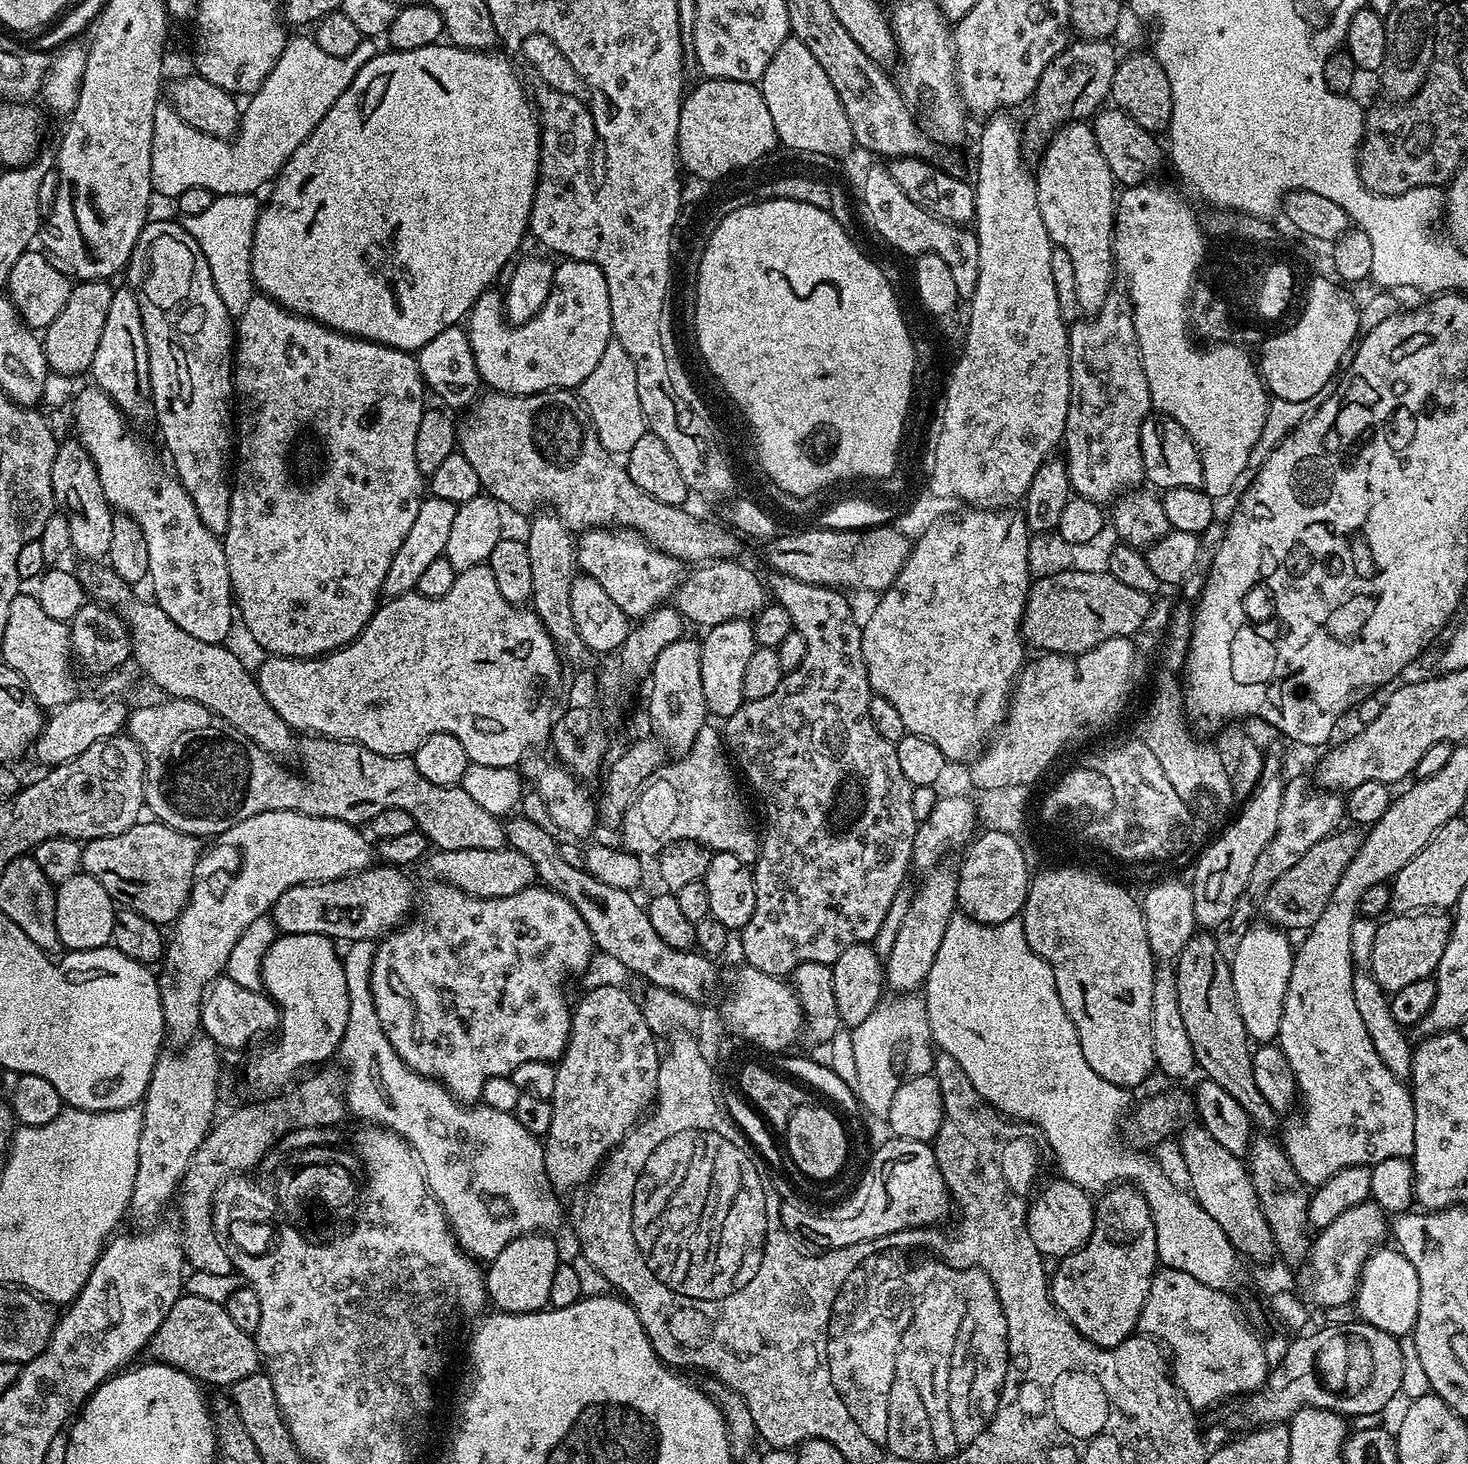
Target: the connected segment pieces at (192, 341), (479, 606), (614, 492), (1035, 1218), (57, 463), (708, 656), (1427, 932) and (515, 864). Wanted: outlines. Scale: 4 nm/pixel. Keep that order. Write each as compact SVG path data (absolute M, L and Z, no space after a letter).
M149 219L144 225L142 234L138 234L138 242L128 259L126 269L127 287L131 288L134 298L138 298L138 310L142 314L142 330L146 334L146 350L150 362L150 386L152 387L152 405L156 411L154 424L160 427L160 436L172 455L171 467L180 485L190 494L194 502L194 510L198 510L198 518L206 530L210 530L215 536L223 537L230 522L230 461L234 456L234 389L232 386L232 373L234 371L234 318L226 310L222 298L218 298L218 290L214 290L214 278L210 274L210 266L206 262L206 254L198 246L198 242L184 228L183 223L172 220Z
M487 563L474 566L465 572L458 572L454 578L454 586L450 586L447 594L442 598L426 598L418 591L407 592L405 596L393 596L385 599L377 607L367 626L360 631L360 636L354 638L346 646L324 656L309 656L307 660L299 660L293 656L267 657L268 661L261 666L260 672L255 673L256 683L259 684L266 702L278 710L282 722L300 734L325 736L331 740L345 740L366 746L366 750L374 750L378 754L387 756L412 756L418 746L430 734L454 734L458 742L466 750L469 761L482 763L483 766L513 767L519 765L533 751L535 744L540 744L549 739L552 734L554 717L557 715L555 704L560 696L560 662L562 656L555 642L552 641L546 626L539 617L527 607L517 607L506 602L502 593L498 591L498 582L494 582L494 574L488 569Z
M551 388L549 392L535 392L534 394L526 394L525 396L507 396L504 392L489 391L488 396L481 395L467 409L466 415L468 420L460 420L458 424L458 448L463 452L466 462L470 462L470 466L474 466L474 470L478 473L478 482L481 489L487 495L494 497L500 505L505 509L513 508L516 512L535 513L540 509L548 509L560 517L564 521L569 531L573 534L583 534L591 528L611 528L619 526L621 528L632 528L638 534L642 534L652 543L658 550L662 550L667 556L674 556L685 562L715 562L718 560L731 560L737 554L740 544L737 533L724 528L719 528L716 524L707 524L704 520L699 520L689 509L684 506L666 506L662 502L658 502L658 498L650 498L650 494L646 494L646 490L638 490L638 486L634 486L634 482L630 482L630 474L627 467L623 463L620 464L615 455L606 450L606 446L602 446L602 442L598 438L596 428L592 425L592 419L586 409L584 409L584 401L580 399L575 391L566 388Z
M1055 1178L1044 1189L1035 1193L1028 1205L1028 1229L1034 1246L1045 1258L1063 1258L1072 1252L1080 1252L1087 1245L1094 1230L1096 1206L1093 1197L1074 1182Z
M71 438L59 445L54 454L54 466L50 466L50 486L55 511L66 518L66 527L70 530L70 548L74 553L84 556L85 561L100 562L110 550L110 537L114 526L114 509L102 494L102 484L98 478L96 463L80 443Z
M727 620L707 629L702 636L702 690L706 693L706 706L713 717L727 718L734 714L745 702L742 694L742 681L746 675L746 666L754 650L758 647L752 629L753 621Z
M1421 910L1415 914L1392 914L1381 919L1374 934L1374 950L1370 961L1372 977L1389 994L1402 990L1402 986L1410 982L1429 979L1435 973L1451 933L1451 919L1432 910Z
M510 847L498 850L439 850L433 851L423 861L422 869L432 882L449 884L471 896L482 898L506 898L510 894L518 894L522 890L533 887L537 883L534 862L526 858L518 850Z

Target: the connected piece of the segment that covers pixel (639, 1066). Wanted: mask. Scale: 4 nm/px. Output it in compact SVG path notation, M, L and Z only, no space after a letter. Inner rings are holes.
M600 984L592 988L572 1008L572 1029L564 1055L555 1065L556 1077L552 1080L550 1101L553 1113L550 1128L543 1137L544 1169L557 1193L565 1194L571 1188L583 1189L595 1177L609 1152L636 1127L641 1119L644 1104L651 1105L656 1095L658 1070L662 1059L656 1049L654 1031L646 1024L629 989L616 984Z

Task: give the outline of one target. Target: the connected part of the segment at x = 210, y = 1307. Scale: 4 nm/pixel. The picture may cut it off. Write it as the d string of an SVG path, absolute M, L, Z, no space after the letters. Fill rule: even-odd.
M181 1294L174 1306L170 1306L170 1314L148 1340L146 1352L155 1363L174 1366L201 1385L217 1384L220 1390L254 1374L262 1364L255 1339L238 1330L223 1304L187 1294Z

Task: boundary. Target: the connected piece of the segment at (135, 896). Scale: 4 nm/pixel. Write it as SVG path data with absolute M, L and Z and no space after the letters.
M138 822L122 834L94 838L80 849L80 866L102 885L120 908L129 908L150 922L171 925L186 906L196 863L202 851L199 839L159 822Z

